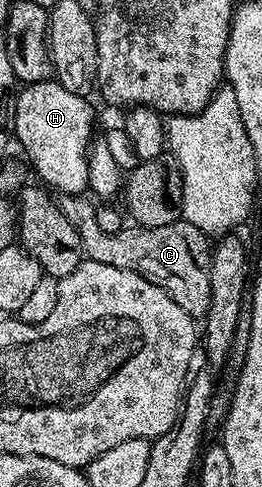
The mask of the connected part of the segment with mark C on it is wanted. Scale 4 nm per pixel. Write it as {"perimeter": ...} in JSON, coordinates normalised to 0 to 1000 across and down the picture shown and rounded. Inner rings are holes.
{"perimeter":[[[244,398],[221,409],[221,417],[248,452],[263,452],[279,468],[294,468],[294,485],[309,485],[317,520],[344,536],[523,559],[542,571],[569,573],[645,608],[660,608],[660,616],[676,616],[676,626],[706,632],[706,641],[721,641],[729,653],[786,655],[805,622],[805,585],[798,583],[805,559],[782,544],[779,532],[775,538],[760,532],[775,522],[775,511],[782,511],[779,522],[794,511],[794,491],[771,472],[687,452],[660,460],[630,460],[615,468],[550,468],[500,460],[420,480],[385,476],[385,468],[370,468],[344,405],[317,398]]]}

